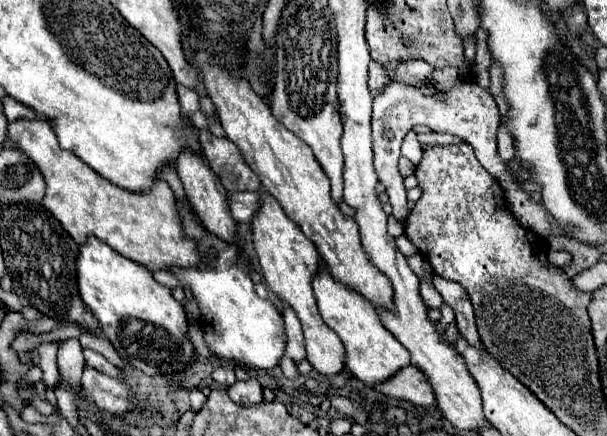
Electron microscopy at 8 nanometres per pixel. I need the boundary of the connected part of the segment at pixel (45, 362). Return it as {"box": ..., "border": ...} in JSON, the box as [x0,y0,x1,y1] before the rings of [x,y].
{"box":[31,342,59,388],"border":[[[49,342],[39,346],[37,350],[31,350],[31,358],[37,366],[41,366],[43,370],[43,382],[49,388],[57,386],[59,380],[59,372],[57,372],[57,344]]]}

